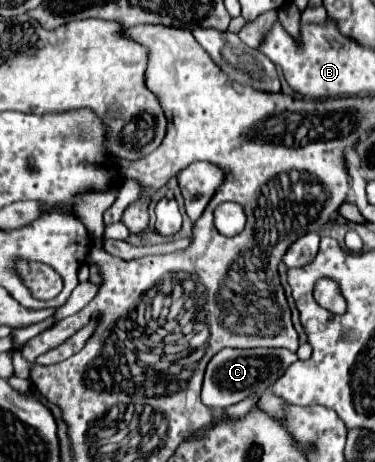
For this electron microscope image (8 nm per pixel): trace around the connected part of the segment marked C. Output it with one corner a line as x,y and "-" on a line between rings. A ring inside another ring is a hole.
224,348
208,362
204,386
202,386
202,402
214,410
228,408
228,406
252,396
262,386
274,384
288,370
288,366
296,360
298,360
298,356
284,348
254,348
254,350

